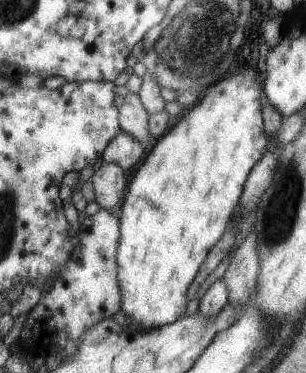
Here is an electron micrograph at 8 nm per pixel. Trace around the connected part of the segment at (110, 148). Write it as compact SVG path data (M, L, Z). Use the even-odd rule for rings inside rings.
M119 131L102 151L101 160L119 165L123 171L129 171L137 165L145 151L145 146L128 133Z

